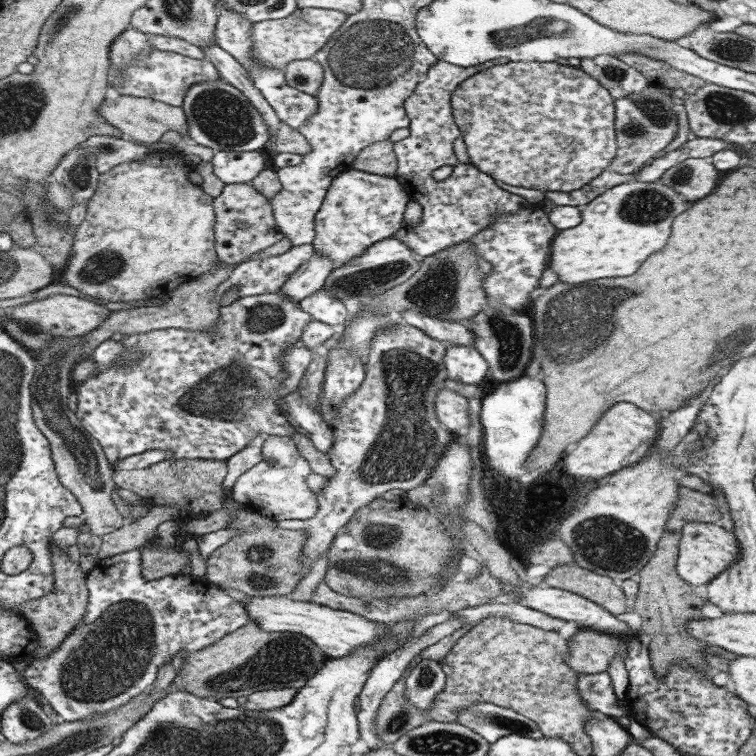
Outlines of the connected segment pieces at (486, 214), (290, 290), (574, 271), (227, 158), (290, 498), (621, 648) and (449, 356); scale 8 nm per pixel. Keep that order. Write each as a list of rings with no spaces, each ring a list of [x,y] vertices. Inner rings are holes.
[[[495,58],[471,67],[459,67],[445,60],[437,60],[404,102],[405,112],[410,120],[410,136],[394,143],[397,158],[394,178],[403,186],[411,200],[422,206],[423,211],[417,223],[412,225],[404,222],[393,238],[402,241],[419,257],[427,257],[454,244],[468,242],[488,228],[497,214],[514,214],[530,205],[526,198],[502,189],[496,185],[494,178],[480,172],[473,165],[460,164],[454,155],[454,141],[463,137],[463,134],[454,123],[450,105],[453,92],[458,84],[473,74],[508,61],[509,58]],[[446,166],[452,168],[451,176],[440,182],[434,180],[432,173]]]
[[[313,251],[313,255],[287,277],[279,290],[287,298],[299,303],[303,298],[323,288],[326,277],[334,268],[334,261],[330,257]]]
[[[634,180],[609,188],[581,208],[582,222],[576,228],[562,230],[552,240],[550,270],[554,270],[558,274],[560,282],[568,282],[568,284],[588,282],[588,280],[598,280],[598,278],[630,276],[640,268],[640,264],[652,252],[664,248],[674,216],[678,216],[684,210],[686,210],[686,204],[684,204],[682,196],[678,196],[673,188],[664,186],[660,182],[639,182]]]
[[[215,151],[212,158],[214,174],[224,184],[248,184],[270,165],[258,151]]]
[[[268,435],[261,448],[262,460],[241,474],[231,488],[229,496],[245,510],[252,511],[272,520],[306,520],[318,510],[316,494],[308,487],[306,476],[312,472],[310,464],[300,453],[289,436]]]
[[[579,628],[568,640],[566,665],[583,674],[607,672],[614,658],[626,658],[626,644],[609,634]]]
[[[454,345],[444,355],[448,378],[478,386],[488,379],[488,363],[474,346]]]

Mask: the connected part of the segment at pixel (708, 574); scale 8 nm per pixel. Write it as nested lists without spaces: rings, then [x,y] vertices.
[[[688,521],[681,532],[679,553],[677,558],[677,573],[690,585],[708,585],[715,576],[726,570],[739,557],[739,544],[733,531],[726,530],[719,524],[704,521]]]

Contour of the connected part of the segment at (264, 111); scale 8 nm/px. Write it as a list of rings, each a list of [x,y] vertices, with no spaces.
[[[209,44],[206,48],[205,58],[211,66],[219,70],[219,76],[222,80],[242,91],[246,99],[253,105],[253,108],[262,115],[262,121],[268,125],[268,133],[270,133],[269,144],[266,148],[269,150],[271,160],[273,155],[269,147],[274,145],[274,135],[282,125],[274,110],[264,99],[264,95],[254,86],[253,79],[248,71],[231,54],[228,54],[216,44]]]

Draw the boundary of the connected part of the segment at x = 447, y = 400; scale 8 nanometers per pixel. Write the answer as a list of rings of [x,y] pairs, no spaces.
[[[440,389],[435,396],[437,419],[452,433],[464,435],[470,426],[469,404],[464,396],[450,389]]]

